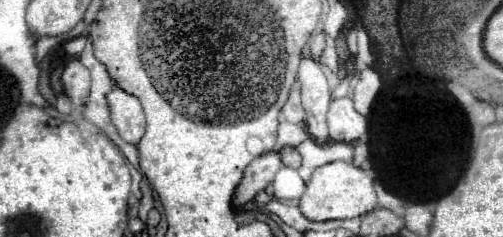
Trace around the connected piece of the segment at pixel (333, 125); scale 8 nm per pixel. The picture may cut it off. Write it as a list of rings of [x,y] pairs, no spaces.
[[[337,98],[327,112],[329,136],[335,142],[355,142],[367,132],[367,118],[353,108],[351,98]]]

